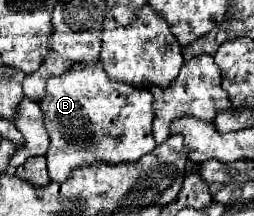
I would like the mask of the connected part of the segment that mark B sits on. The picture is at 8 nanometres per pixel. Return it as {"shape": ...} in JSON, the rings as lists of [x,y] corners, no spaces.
{"shape":[[[78,64],[62,76],[50,76],[46,94],[38,104],[44,112],[44,128],[50,136],[46,160],[48,174],[54,182],[64,182],[70,170],[84,162],[136,162],[156,146],[152,136],[152,94],[134,84],[110,80],[102,64]]]}

